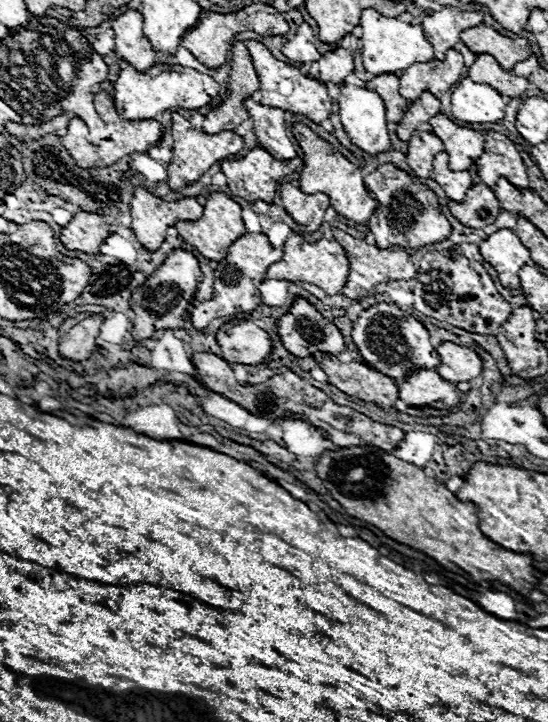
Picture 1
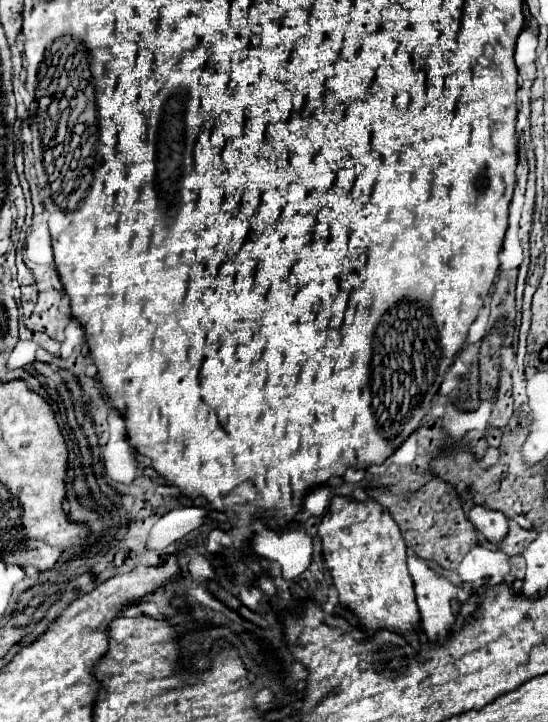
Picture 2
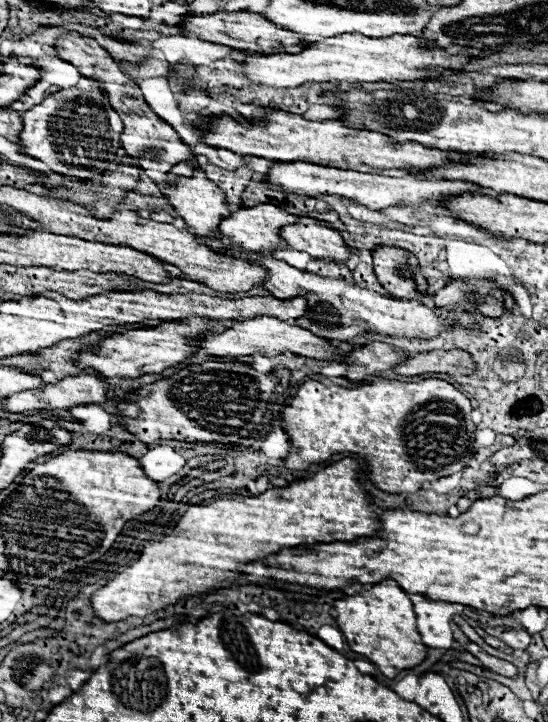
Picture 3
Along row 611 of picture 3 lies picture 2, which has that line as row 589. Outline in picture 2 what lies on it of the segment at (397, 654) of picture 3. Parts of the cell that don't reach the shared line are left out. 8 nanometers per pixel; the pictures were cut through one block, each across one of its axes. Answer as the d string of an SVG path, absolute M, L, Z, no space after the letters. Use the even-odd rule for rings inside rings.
M334 496L320 522L318 536L340 602L356 612L360 624L368 632L388 628L404 634L408 642L418 648L418 638L408 636L420 616L414 600L414 584L406 568L406 542L388 510L374 498L356 502L344 496Z

